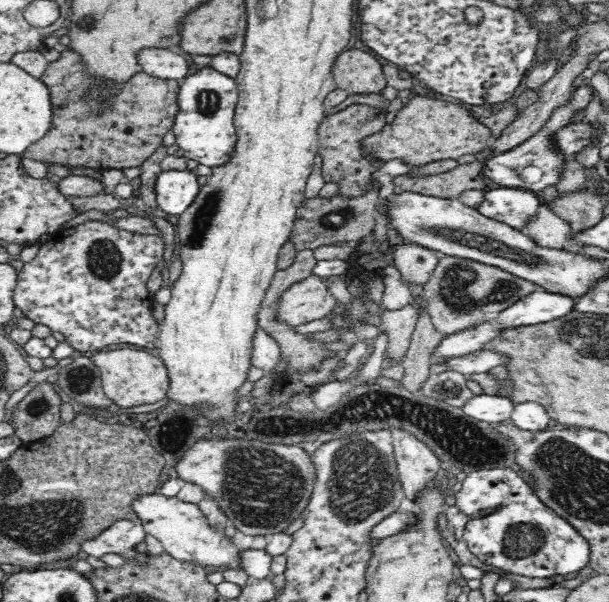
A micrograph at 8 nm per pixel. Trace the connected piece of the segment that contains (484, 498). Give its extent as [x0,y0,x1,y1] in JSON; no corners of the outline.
[454,468,589,578]

